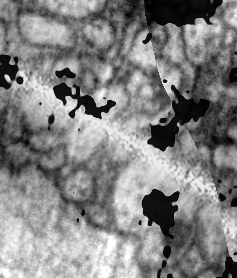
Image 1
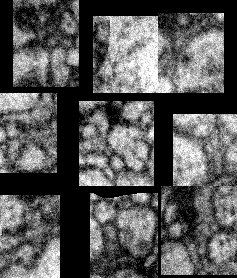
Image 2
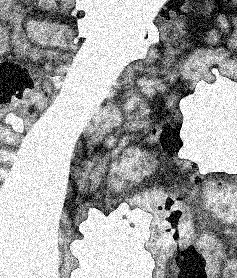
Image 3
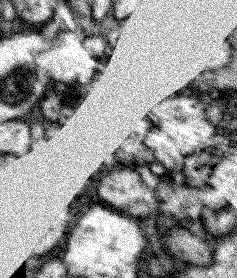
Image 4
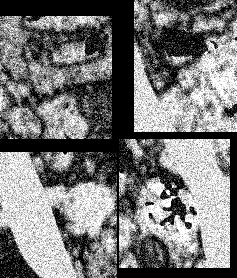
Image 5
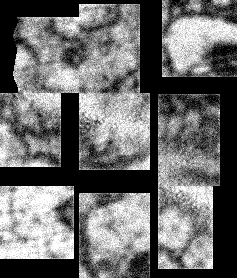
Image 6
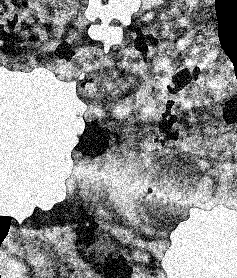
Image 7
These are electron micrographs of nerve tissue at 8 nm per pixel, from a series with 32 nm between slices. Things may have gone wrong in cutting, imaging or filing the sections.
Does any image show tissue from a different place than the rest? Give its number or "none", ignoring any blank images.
7

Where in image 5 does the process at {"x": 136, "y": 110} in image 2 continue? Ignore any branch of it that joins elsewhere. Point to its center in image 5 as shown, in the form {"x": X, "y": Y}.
{"x": 19, "y": 91}

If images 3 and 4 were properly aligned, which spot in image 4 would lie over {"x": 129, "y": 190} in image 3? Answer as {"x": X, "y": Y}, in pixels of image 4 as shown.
{"x": 125, "y": 213}

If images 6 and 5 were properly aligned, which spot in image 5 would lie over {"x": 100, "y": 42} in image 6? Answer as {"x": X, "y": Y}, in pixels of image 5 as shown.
{"x": 39, "y": 46}

